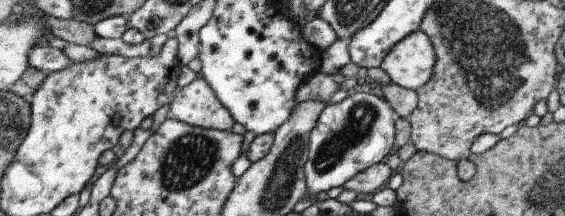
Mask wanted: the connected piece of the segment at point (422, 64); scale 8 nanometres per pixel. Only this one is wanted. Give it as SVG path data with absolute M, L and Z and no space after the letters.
M418 28L397 41L382 58L379 68L396 88L418 90L431 76L435 53L426 34Z

